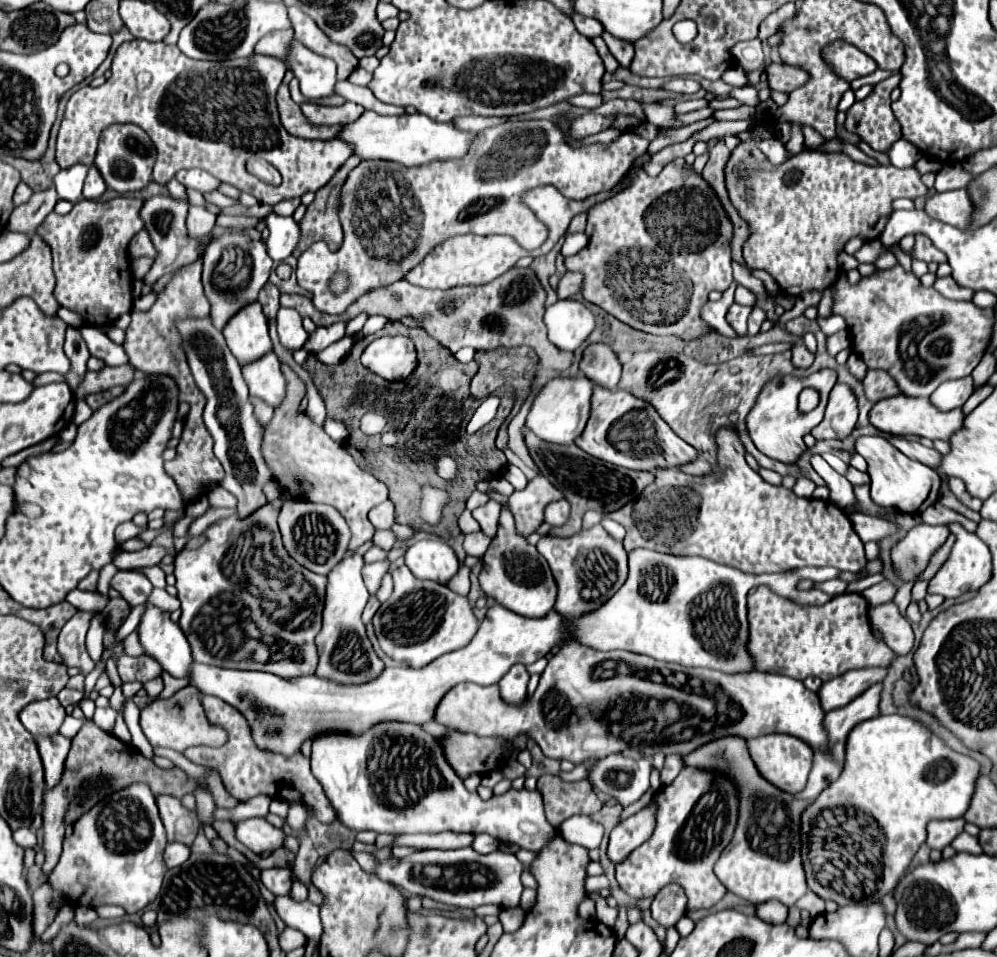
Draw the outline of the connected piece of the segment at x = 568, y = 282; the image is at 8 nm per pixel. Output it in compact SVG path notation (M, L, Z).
M567 271L559 279L559 285L557 285L555 291L557 291L557 299L569 299L569 297L573 297L575 293L581 291L581 275Z

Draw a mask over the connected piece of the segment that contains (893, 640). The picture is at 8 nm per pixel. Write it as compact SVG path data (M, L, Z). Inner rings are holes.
M883 603L869 609L869 621L873 631L881 633L881 639L897 653L905 655L913 649L913 631L909 621L899 613L895 603Z

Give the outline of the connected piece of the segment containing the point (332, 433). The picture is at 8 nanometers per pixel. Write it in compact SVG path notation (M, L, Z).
M329 417L325 419L325 433L333 439L333 441L343 441L343 439L347 439L347 429L345 427L341 427L341 423L339 421L331 421Z

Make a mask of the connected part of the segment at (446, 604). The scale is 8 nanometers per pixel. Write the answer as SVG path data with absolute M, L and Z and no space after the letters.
M405 565L393 569L391 575L393 593L385 603L381 603L371 621L379 647L385 655L389 655L393 661L419 669L449 651L465 647L473 639L479 621L475 619L467 597L461 597L435 581L419 581Z

